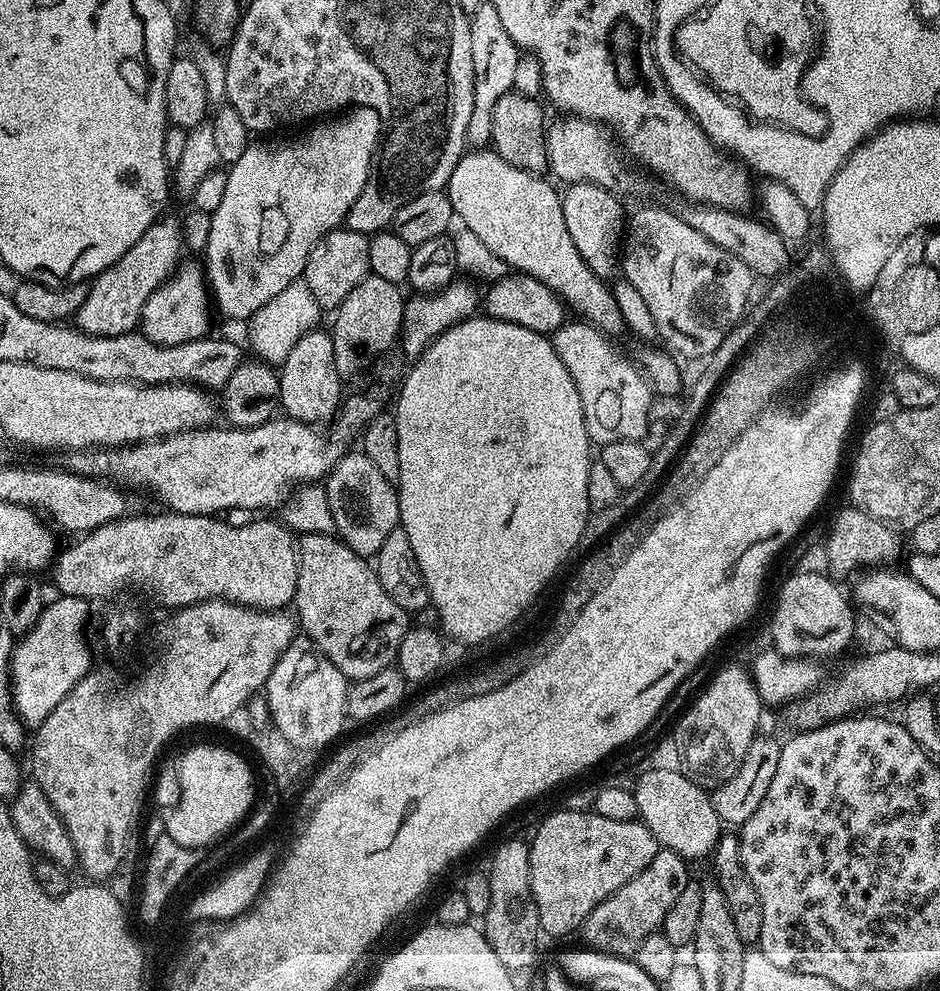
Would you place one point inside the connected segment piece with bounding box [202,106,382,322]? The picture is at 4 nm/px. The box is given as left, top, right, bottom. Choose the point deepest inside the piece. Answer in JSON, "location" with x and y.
{"location":[280,198]}

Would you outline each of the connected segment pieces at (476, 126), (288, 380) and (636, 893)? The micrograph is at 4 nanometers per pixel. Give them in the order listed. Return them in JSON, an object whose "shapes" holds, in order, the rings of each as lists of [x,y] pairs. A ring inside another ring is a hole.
{"shapes":[[[[490,2],[478,6],[470,13],[470,54],[474,58],[474,110],[470,113],[470,126],[466,126],[466,138],[473,149],[480,150],[492,139],[494,126],[494,105],[502,94],[514,89],[514,73],[522,55],[522,50],[506,34],[502,27],[498,10]]],[[[313,330],[307,332],[298,338],[294,345],[294,350],[286,354],[283,364],[279,365],[280,373],[280,402],[279,407],[283,415],[290,420],[301,420],[304,424],[323,425],[331,421],[339,413],[342,407],[342,391],[340,392],[340,383],[342,377],[338,366],[334,362],[334,342],[332,341],[331,331]]],[[[661,850],[630,882],[626,882],[614,894],[610,894],[587,918],[582,925],[583,942],[589,949],[608,952],[610,955],[631,957],[638,946],[653,932],[663,925],[666,910],[674,906],[674,898],[682,894],[682,890],[690,883],[688,876],[689,861],[678,854]]]]}

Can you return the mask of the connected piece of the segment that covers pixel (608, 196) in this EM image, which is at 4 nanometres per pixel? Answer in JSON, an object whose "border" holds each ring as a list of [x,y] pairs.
{"border":[[[576,183],[569,185],[561,195],[563,217],[566,228],[574,241],[583,261],[597,276],[604,278],[615,264],[617,267],[622,246],[623,233],[626,228],[626,211],[624,212],[615,193],[607,191],[594,183]]]}

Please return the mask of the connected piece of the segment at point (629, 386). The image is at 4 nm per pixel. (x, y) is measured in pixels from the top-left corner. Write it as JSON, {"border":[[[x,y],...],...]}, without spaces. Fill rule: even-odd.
{"border":[[[576,318],[558,326],[558,330],[550,333],[550,339],[558,358],[562,358],[562,366],[570,370],[570,378],[574,378],[574,386],[578,386],[578,398],[582,398],[582,414],[586,422],[586,434],[593,445],[603,446],[610,442],[626,442],[627,440],[645,439],[648,432],[648,415],[652,412],[652,396],[654,389],[648,383],[647,376],[632,360],[615,344],[613,337],[600,331],[593,324]]]}

